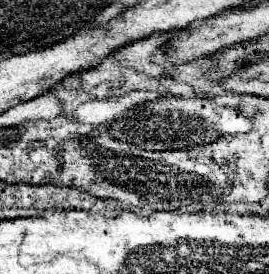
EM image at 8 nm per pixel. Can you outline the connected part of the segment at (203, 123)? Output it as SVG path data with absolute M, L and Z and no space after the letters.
M157 96L153 102L131 108L111 122L109 132L119 142L137 144L143 150L163 152L181 150L181 146L205 146L229 134L245 134L251 130L251 120L243 116L237 108L219 108L207 96Z

